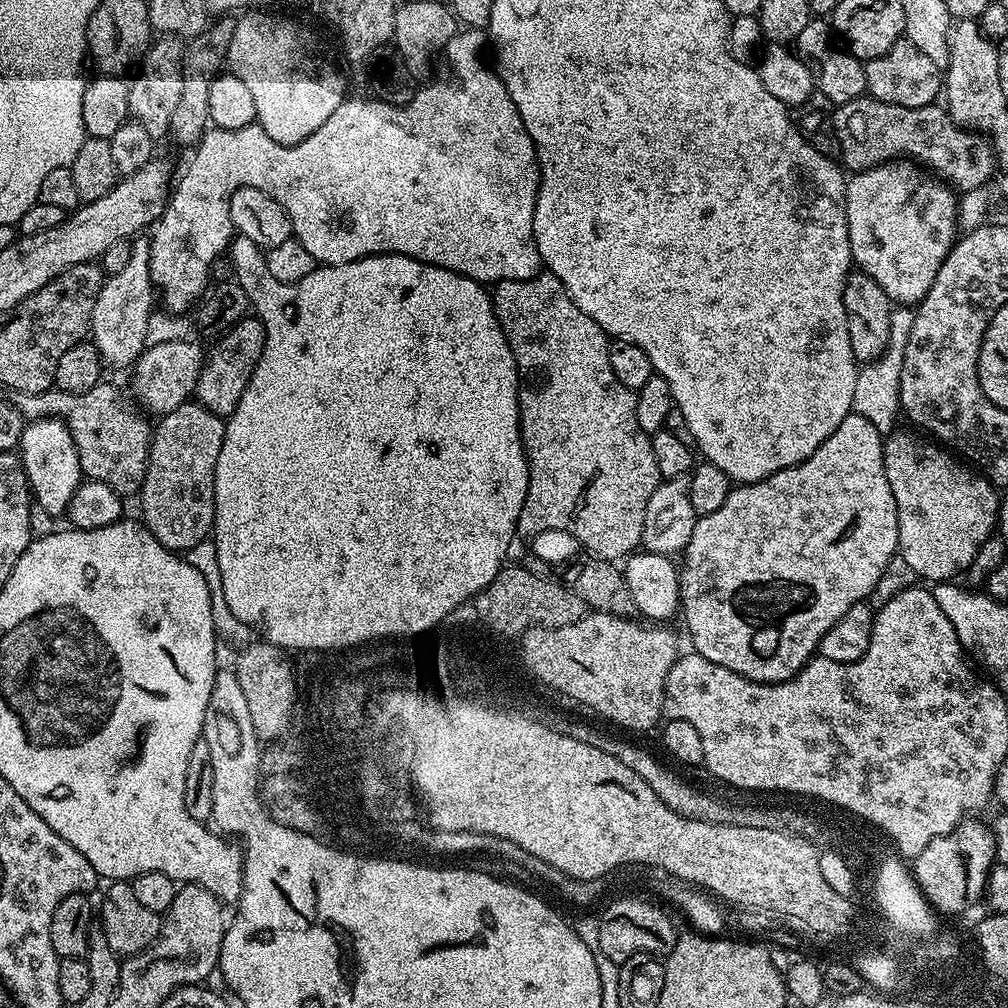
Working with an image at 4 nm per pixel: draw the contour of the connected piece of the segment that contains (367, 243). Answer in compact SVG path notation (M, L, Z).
M468 28L457 31L455 38L448 43L446 49L446 64L452 67L452 77L449 80L440 80L437 84L425 83L417 87L414 98L408 104L387 104L375 98L369 100L345 99L344 103L306 138L297 144L279 144L270 138L255 123L250 126L242 126L242 130L222 130L221 128L209 127L205 131L199 144L195 145L192 161L184 168L184 173L179 173L174 187L171 189L168 202L164 206L164 212L151 229L152 236L148 240L150 246L150 278L153 289L158 293L158 300L165 304L167 311L172 314L184 314L188 307L191 309L197 303L198 294L206 288L204 275L208 272L208 264L199 260L196 256L176 256L176 240L185 236L188 240L200 244L204 240L204 231L220 232L224 228L225 221L208 220L208 199L214 203L223 205L234 190L239 188L260 188L286 210L289 222L292 223L292 235L299 240L300 244L310 250L317 265L345 264L360 260L364 256L379 256L391 254L393 256L409 256L420 260L423 264L433 264L439 268L445 268L451 272L457 272L459 276L468 276L485 286L495 286L502 280L528 280L541 271L540 255L534 242L534 206L536 195L540 189L540 161L536 159L536 147L518 114L518 106L510 98L506 86L500 80L499 75L491 67L484 65L484 48L486 52L486 36L479 28Z

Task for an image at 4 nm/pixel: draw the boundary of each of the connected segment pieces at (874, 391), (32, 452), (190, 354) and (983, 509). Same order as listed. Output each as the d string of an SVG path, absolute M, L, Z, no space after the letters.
M908 306L893 307L890 318L890 338L886 350L877 360L869 360L857 371L854 382L853 413L874 425L874 430L888 434L897 427L896 415L901 415L900 383L902 382L902 358L906 356L906 342L910 342L910 330L914 330L915 311Z
M55 418L27 421L20 436L18 455L28 476L33 501L54 518L59 517L59 512L67 513L70 498L74 498L74 490L82 483L82 473L74 438L64 421Z
M187 338L147 345L131 369L131 372L133 371L132 392L137 400L135 403L145 413L156 418L165 416L170 410L178 410L178 406L189 403L196 389L198 374L204 364L205 355L205 349L202 350L198 345L191 344Z
M893 431L884 442L886 482L890 482L890 490L894 494L898 510L898 554L906 558L910 570L914 570L921 581L948 582L956 578L952 576L959 572L961 575L972 565L974 554L978 554L978 546L982 546L982 542L993 535L1000 515L1001 497L996 496L997 485L991 484L985 476L961 462L951 451L927 439L919 440L908 432L900 431Z

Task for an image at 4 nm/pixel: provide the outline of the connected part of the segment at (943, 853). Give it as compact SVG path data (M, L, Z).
M968 818L950 834L931 840L914 857L914 875L922 896L941 917L946 918L966 911L979 896L981 899L985 895L988 875L996 863L996 837L991 827Z

